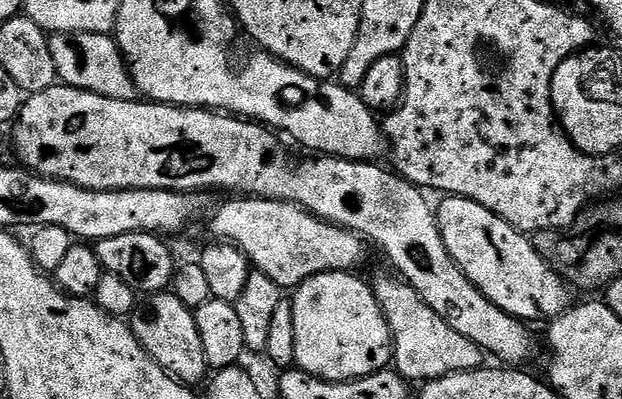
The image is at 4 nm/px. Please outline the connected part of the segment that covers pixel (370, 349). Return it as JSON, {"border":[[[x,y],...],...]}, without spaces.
{"border":[[[327,271],[321,275],[310,277],[305,283],[300,284],[299,287],[291,292],[290,302],[292,312],[294,313],[294,357],[296,358],[295,366],[299,370],[310,373],[319,379],[325,379],[326,381],[350,381],[358,377],[366,377],[370,373],[378,373],[379,371],[385,370],[393,362],[392,334],[388,328],[386,317],[378,305],[376,295],[372,292],[371,286],[367,282],[363,283],[358,276],[359,274],[350,271]]]}

